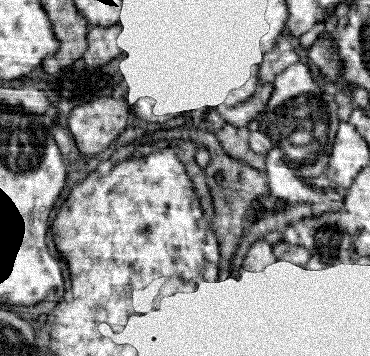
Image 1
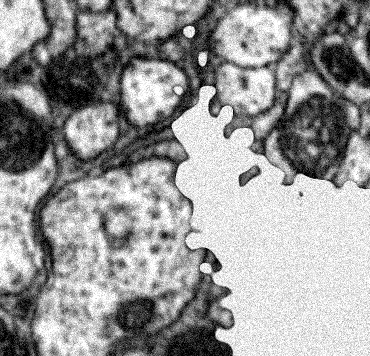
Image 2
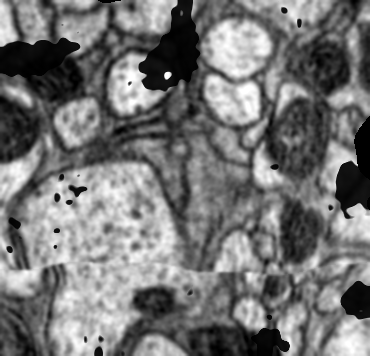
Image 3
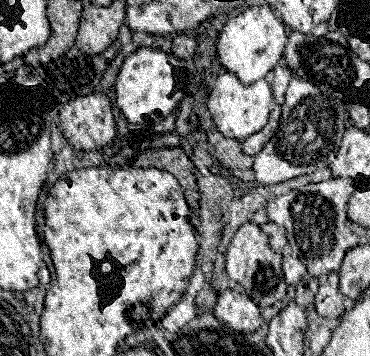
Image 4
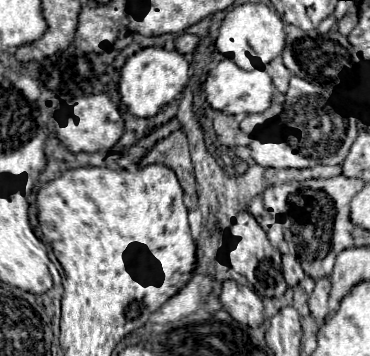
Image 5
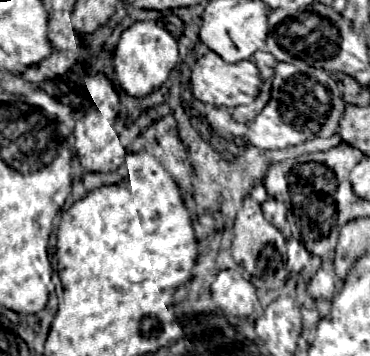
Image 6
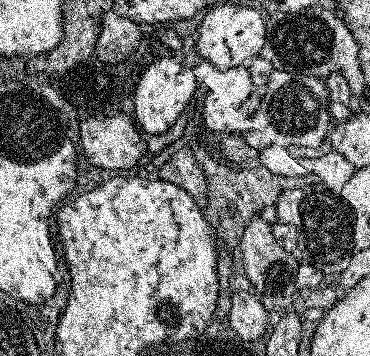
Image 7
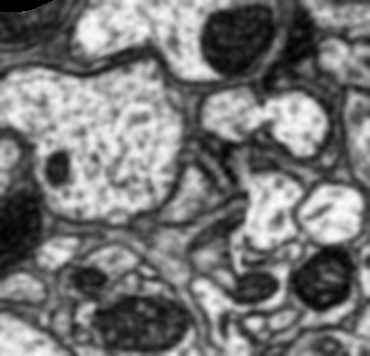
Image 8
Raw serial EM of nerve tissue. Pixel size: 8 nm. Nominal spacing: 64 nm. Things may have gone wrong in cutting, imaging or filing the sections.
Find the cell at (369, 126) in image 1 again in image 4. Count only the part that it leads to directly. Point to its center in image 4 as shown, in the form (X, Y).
(360, 114)

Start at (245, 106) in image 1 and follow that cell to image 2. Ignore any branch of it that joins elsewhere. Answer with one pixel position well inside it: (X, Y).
(262, 125)

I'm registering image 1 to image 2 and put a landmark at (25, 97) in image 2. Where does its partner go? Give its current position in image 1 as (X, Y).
(29, 97)

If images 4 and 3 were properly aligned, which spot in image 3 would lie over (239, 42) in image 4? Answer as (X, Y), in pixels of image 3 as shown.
(219, 48)

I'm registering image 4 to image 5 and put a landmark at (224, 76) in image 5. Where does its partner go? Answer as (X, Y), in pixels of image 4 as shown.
(224, 94)

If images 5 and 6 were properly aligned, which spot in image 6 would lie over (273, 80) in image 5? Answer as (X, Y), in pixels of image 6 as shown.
(259, 68)

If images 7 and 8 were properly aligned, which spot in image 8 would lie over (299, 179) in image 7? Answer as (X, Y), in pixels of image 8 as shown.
(185, 301)

